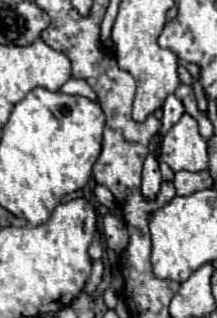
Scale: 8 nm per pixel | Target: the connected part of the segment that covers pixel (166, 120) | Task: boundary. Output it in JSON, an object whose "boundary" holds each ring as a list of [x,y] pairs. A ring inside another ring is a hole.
{"boundary":[[[169,94],[167,100],[165,100],[165,104],[163,104],[163,118],[161,118],[163,126],[159,130],[159,138],[163,138],[163,134],[167,134],[167,130],[171,130],[171,126],[175,122],[179,122],[179,118],[183,114],[185,114],[185,106],[181,104],[181,100],[177,100],[175,94]]]}

